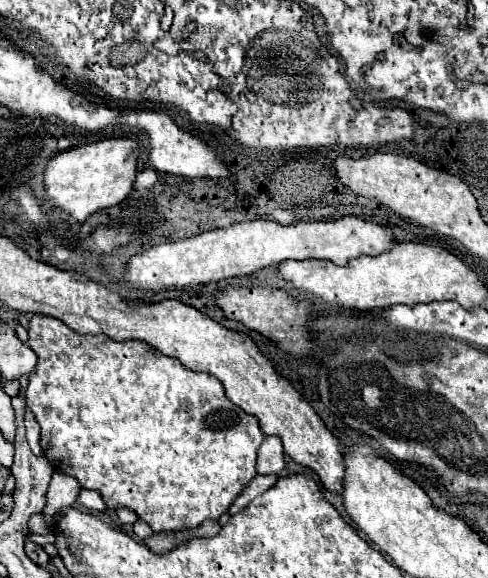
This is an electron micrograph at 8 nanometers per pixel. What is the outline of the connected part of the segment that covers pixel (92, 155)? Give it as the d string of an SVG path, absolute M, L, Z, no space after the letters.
M100 139L96 143L80 145L54 155L44 171L46 193L52 195L54 205L70 213L76 221L84 221L98 209L118 205L124 201L136 181L138 143L134 139Z

